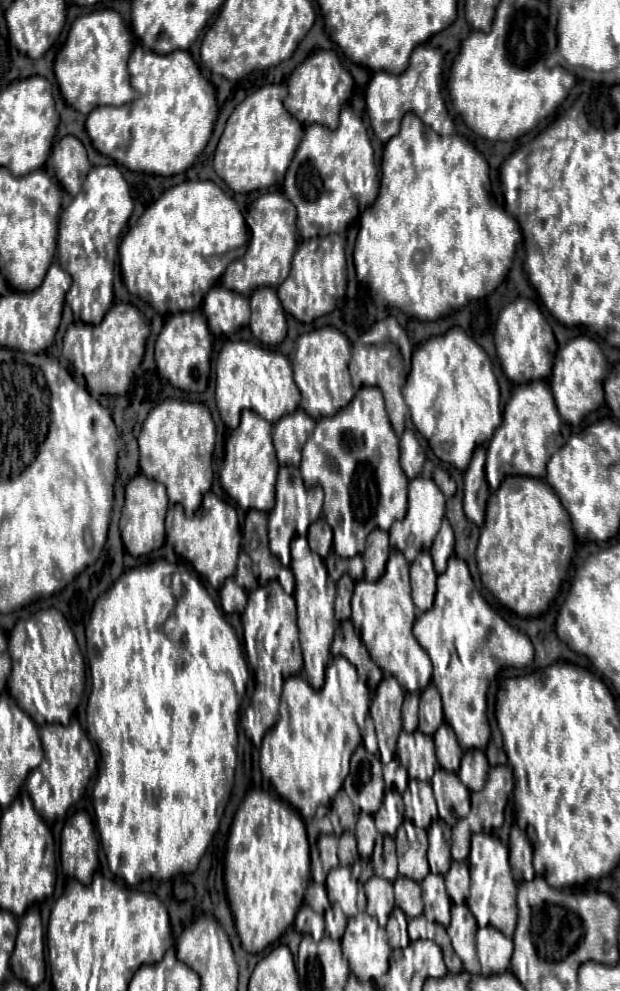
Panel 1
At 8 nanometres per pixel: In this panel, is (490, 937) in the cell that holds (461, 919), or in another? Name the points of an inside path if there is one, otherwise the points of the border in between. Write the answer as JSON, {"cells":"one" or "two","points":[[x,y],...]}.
{"cells":"two","points":[[479,928],[476,936],[476,946],[479,963],[481,964],[481,974]]}

